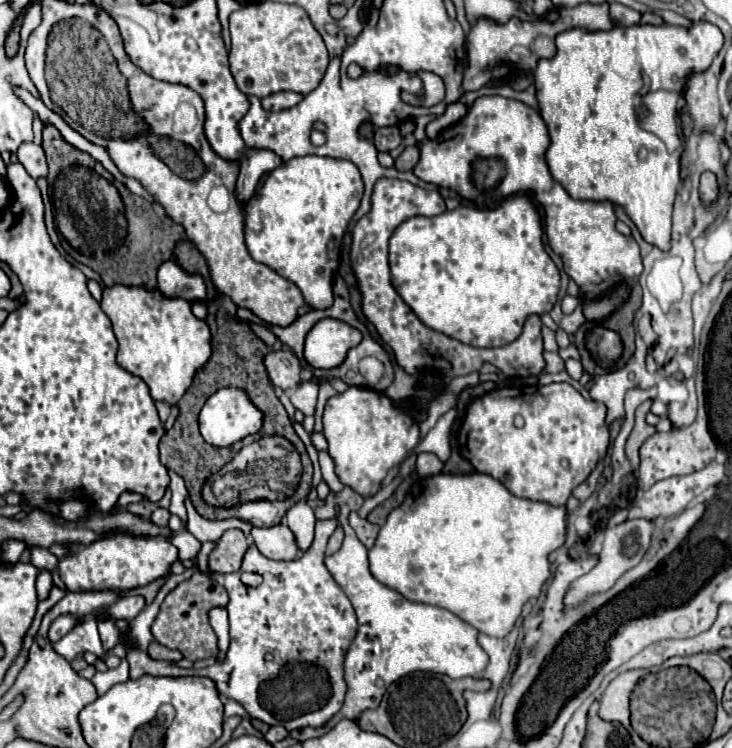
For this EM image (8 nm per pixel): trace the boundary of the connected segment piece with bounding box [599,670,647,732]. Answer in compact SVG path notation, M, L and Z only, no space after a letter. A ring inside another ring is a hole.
M629 670L619 674L605 690L601 698L601 708L599 716L609 722L621 722L627 730L633 732L631 728L631 710L629 710L629 700L635 684L647 674L647 670Z

